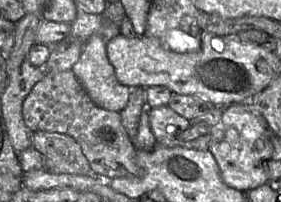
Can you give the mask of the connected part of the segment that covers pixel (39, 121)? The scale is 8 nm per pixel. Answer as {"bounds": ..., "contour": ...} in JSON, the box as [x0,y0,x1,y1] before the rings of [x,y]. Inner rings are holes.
{"bounds":[22,70,146,180],"contour":[[[73,70],[46,72],[44,77],[33,87],[22,106],[23,119],[32,131],[55,132],[71,136],[80,145],[89,161],[92,173],[101,179],[111,180],[116,177],[135,178],[141,176],[137,163],[136,148],[132,140],[136,137],[140,115],[146,106],[145,88],[133,88],[125,108],[119,113],[98,107],[84,90]]]}

